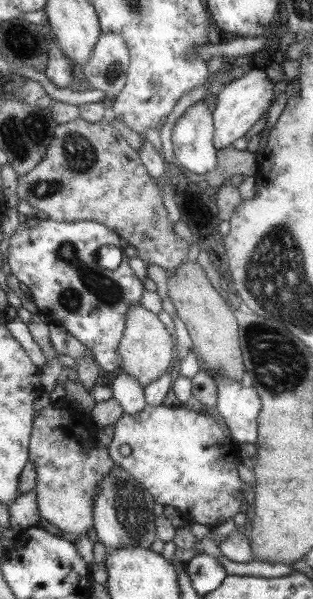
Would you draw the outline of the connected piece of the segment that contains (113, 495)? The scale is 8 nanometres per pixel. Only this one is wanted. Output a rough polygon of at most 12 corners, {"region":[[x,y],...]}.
{"region":[[120,466],[97,485],[93,527],[110,549],[151,548],[154,498]]}

